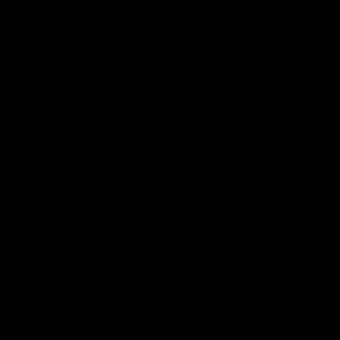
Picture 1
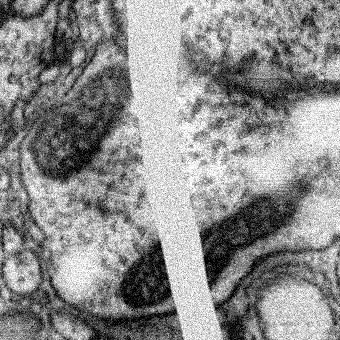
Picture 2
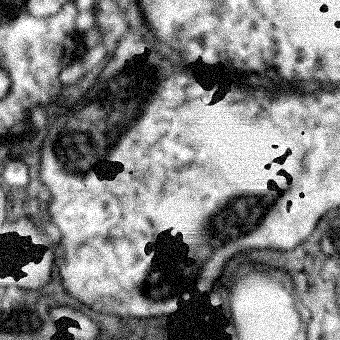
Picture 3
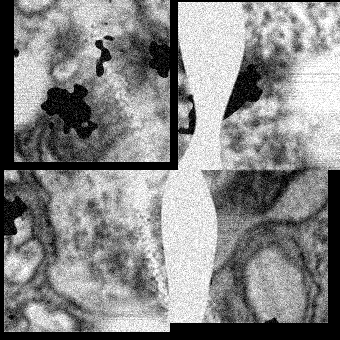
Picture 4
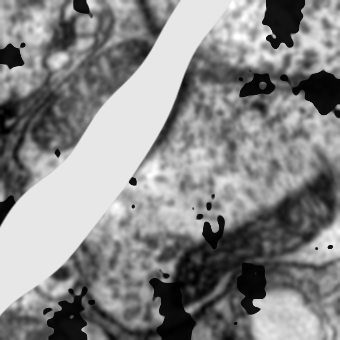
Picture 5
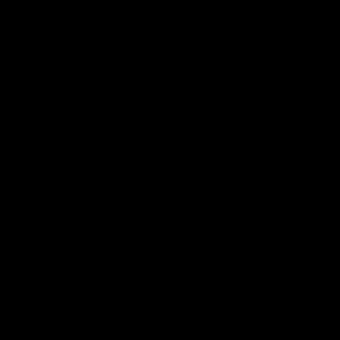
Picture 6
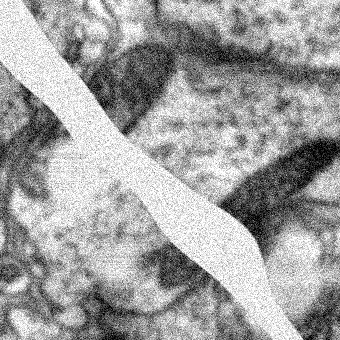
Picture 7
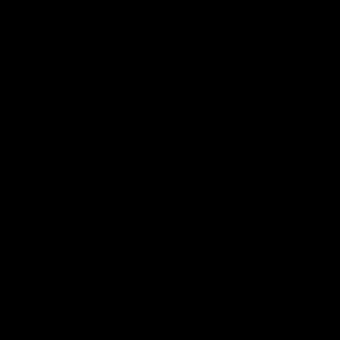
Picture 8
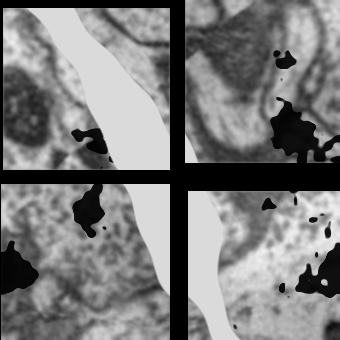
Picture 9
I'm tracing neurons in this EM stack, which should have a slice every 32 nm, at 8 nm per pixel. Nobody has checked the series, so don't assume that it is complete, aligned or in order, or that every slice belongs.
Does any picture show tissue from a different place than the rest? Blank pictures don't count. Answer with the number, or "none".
9

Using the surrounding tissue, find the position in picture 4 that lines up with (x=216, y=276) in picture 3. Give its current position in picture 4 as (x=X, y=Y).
(x=234, y=254)

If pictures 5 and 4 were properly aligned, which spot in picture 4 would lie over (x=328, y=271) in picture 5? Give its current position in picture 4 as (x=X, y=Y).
(x=309, y=224)

